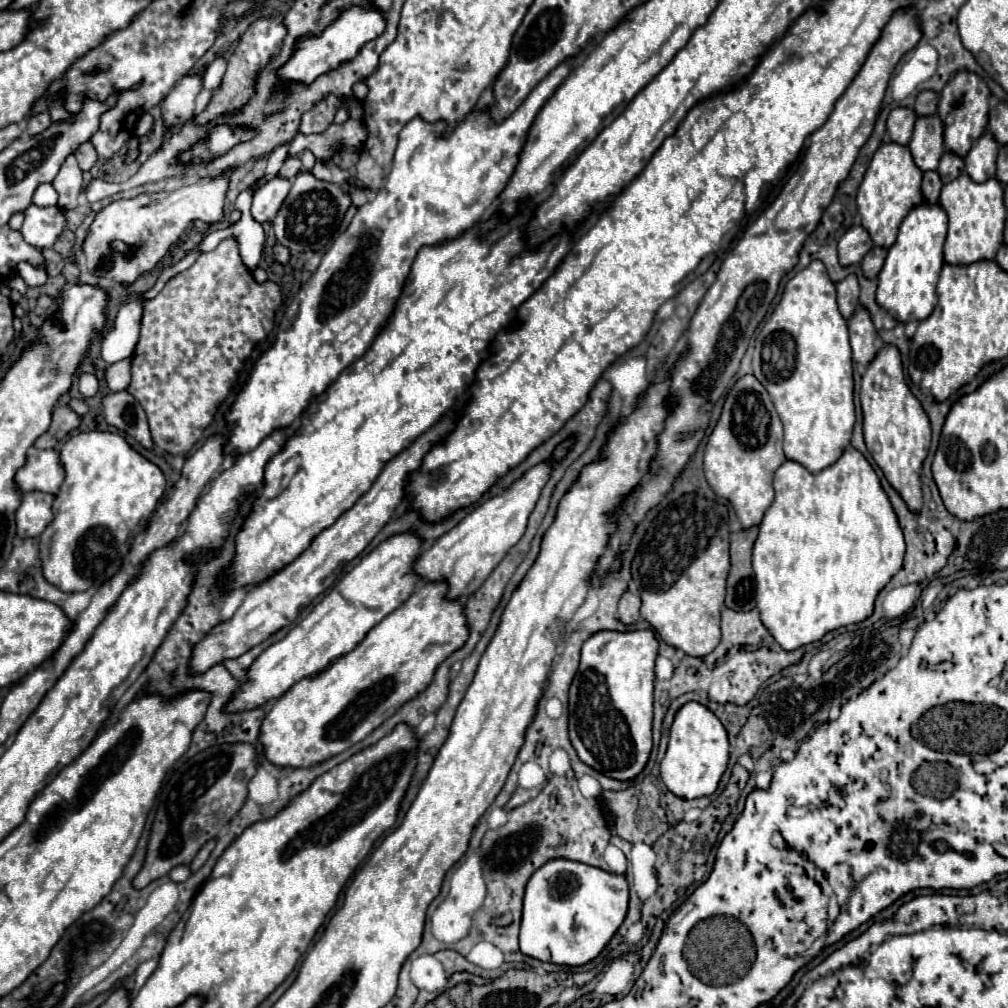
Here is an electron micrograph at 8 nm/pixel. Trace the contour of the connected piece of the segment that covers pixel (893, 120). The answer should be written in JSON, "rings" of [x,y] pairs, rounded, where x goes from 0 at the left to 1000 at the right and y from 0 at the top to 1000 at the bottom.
{"rings":[[[888,107],[880,117],[880,131],[886,141],[900,145],[906,133],[910,113],[902,107]]]}

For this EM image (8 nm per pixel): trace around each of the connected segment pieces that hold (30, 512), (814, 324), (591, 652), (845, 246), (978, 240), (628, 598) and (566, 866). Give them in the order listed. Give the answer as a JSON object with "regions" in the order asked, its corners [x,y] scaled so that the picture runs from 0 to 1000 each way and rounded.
{"regions":[[[[29,488],[23,490],[21,502],[15,508],[17,532],[19,534],[37,534],[53,518],[53,490]]],[[[807,258],[799,268],[795,268],[781,280],[773,304],[769,306],[765,315],[759,317],[755,329],[749,335],[747,371],[763,389],[777,419],[779,452],[787,458],[793,458],[807,470],[830,458],[836,446],[844,442],[842,438],[848,422],[846,355],[840,319],[832,312],[828,282],[822,278],[816,260]]],[[[646,625],[592,627],[576,645],[576,661],[564,683],[564,734],[576,756],[622,776],[632,772],[646,748],[648,677],[654,637]]],[[[856,224],[842,226],[836,236],[832,238],[832,262],[834,264],[846,264],[856,258],[856,254],[866,246],[866,240]]],[[[953,173],[945,181],[938,183],[932,194],[934,206],[941,214],[941,232],[938,238],[939,262],[965,262],[973,258],[985,258],[995,242],[995,224],[999,206],[995,202],[995,185],[981,177],[979,181],[965,181],[959,173]]],[[[620,587],[614,595],[614,615],[624,621],[634,615],[634,603],[636,603],[636,593],[628,591],[626,587]]],[[[545,853],[525,873],[521,883],[515,938],[537,954],[578,958],[592,950],[620,913],[624,879],[620,869],[566,853]]]]}

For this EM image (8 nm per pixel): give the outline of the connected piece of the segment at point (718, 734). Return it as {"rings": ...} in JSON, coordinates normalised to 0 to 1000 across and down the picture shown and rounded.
{"rings":[[[682,696],[668,714],[662,748],[656,754],[656,772],[660,780],[664,782],[664,786],[680,794],[705,790],[711,784],[721,758],[723,758],[723,730],[719,726],[719,720],[711,714],[711,710],[703,702],[691,696]]]}

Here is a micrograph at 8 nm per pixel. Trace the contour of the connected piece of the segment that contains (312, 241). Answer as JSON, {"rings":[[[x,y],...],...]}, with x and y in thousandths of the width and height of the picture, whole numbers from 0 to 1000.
{"rings":[[[297,171],[289,190],[285,192],[281,204],[277,206],[275,214],[269,220],[273,228],[273,236],[289,250],[303,250],[305,246],[318,248],[320,244],[324,244],[324,240],[330,238],[330,232],[334,230],[346,204],[348,204],[348,196],[342,187],[316,179],[309,171]]]}

